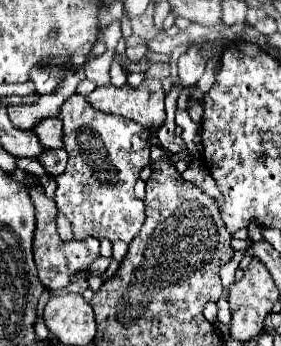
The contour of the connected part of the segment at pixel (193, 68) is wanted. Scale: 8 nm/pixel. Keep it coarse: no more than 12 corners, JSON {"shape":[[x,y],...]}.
{"shape":[[202,45],[178,59],[178,79],[184,89],[196,85],[206,69]]}

